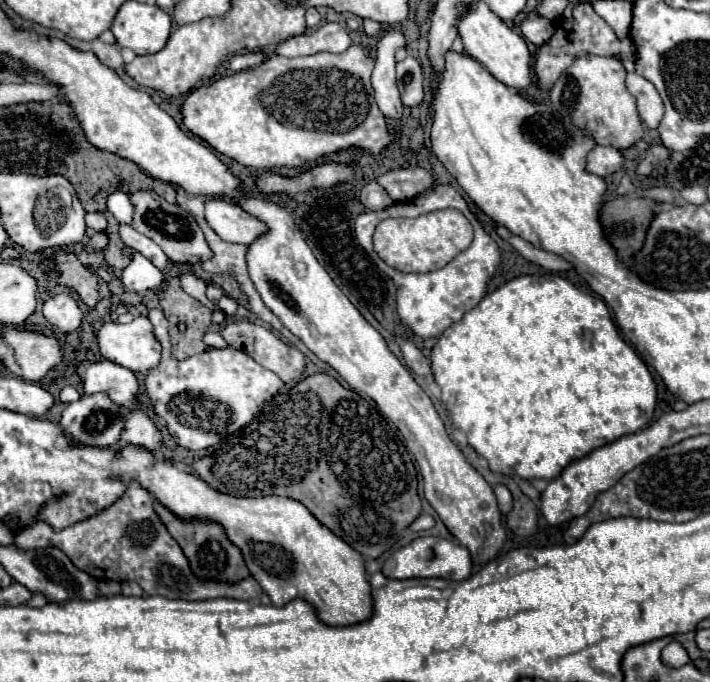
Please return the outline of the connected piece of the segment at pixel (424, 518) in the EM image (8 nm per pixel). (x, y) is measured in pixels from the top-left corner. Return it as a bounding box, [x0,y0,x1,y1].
[410,514,434,532]

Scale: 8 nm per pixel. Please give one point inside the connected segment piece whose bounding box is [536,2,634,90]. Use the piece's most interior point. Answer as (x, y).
(588, 34)

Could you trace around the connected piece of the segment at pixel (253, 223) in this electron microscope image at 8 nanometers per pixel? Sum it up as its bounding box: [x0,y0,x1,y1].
[204,198,266,244]

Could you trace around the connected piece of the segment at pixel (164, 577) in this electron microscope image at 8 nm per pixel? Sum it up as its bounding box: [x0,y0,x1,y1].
[14,482,262,600]

